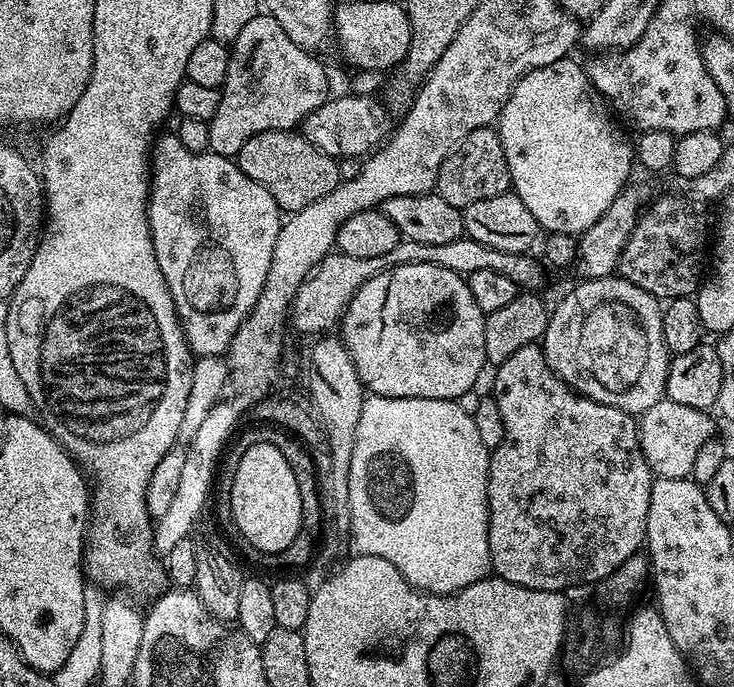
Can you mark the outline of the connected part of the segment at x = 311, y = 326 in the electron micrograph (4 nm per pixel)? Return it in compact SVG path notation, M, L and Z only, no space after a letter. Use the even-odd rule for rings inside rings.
M401 238L398 246L394 246L390 254L382 254L382 258L350 258L350 254L333 250L326 258L322 258L317 268L304 279L302 286L298 286L298 294L292 299L290 324L295 331L297 328L300 332L316 332L315 334L324 334L335 329L345 310L350 306L354 294L358 294L358 290L362 290L362 286L366 286L366 282L374 278L374 274L382 274L394 266L433 264L461 274L474 270L498 270L498 274L506 274L506 278L510 278L510 282L514 282L517 289L540 290L544 284L545 265L537 260L532 254L494 250L490 246L482 246L482 242L467 238L445 242L438 246Z

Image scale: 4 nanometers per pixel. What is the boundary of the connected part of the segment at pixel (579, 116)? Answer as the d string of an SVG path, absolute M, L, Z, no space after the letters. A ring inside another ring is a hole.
M565 58L550 66L530 70L516 83L514 90L506 98L500 111L498 131L502 150L506 150L506 166L510 170L510 178L512 179L511 191L515 192L518 198L522 198L522 202L526 202L526 210L530 210L530 214L534 214L534 218L545 233L561 232L562 234L570 234L574 238L579 237L580 233L590 230L590 226L594 226L594 222L598 222L598 218L602 218L602 214L606 214L606 210L610 210L610 202L614 202L614 198L618 198L620 191L629 183L630 177L628 175L632 172L632 164L634 168L634 144L631 139L628 141L620 133L619 127L621 128L621 125L614 119L604 97L590 82L585 65L583 63L575 64L572 58Z

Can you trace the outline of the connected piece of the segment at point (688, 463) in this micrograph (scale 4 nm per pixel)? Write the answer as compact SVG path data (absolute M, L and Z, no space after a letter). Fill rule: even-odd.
M667 398L654 402L650 410L643 412L638 420L638 447L642 450L653 477L678 481L691 477L694 454L698 454L698 450L702 450L702 446L706 446L706 442L717 435L716 424L708 416L711 415L703 408L682 406L682 402Z

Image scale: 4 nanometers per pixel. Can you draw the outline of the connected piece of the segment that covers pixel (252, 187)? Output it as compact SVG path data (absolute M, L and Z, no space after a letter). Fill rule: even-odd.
M175 134L163 136L161 135L153 143L150 153L150 187L148 189L148 225L154 244L154 254L158 258L158 270L162 270L162 278L166 280L166 286L172 295L172 301L176 307L176 317L180 319L188 347L197 357L220 358L227 353L238 326L242 326L242 322L250 314L254 302L258 300L258 294L262 292L262 286L266 282L266 274L270 272L270 258L274 256L274 242L278 242L282 213L274 202L274 198L270 198L270 194L263 186L258 186L258 182L254 182L254 178L246 178L242 174L242 170L236 165L233 157L220 156L211 150L191 152L182 146L182 142L178 142Z

